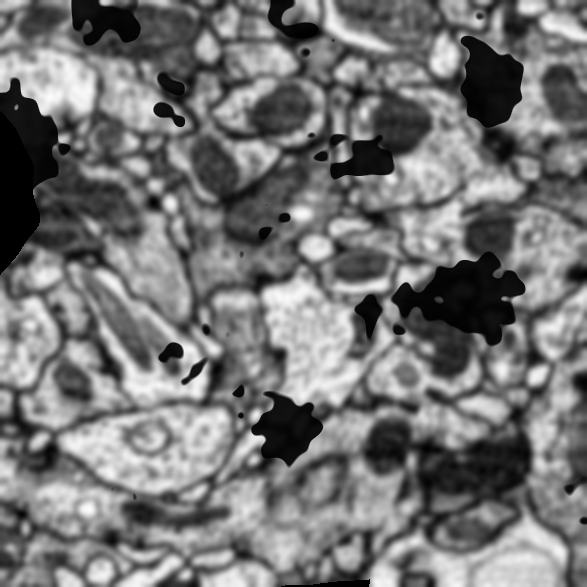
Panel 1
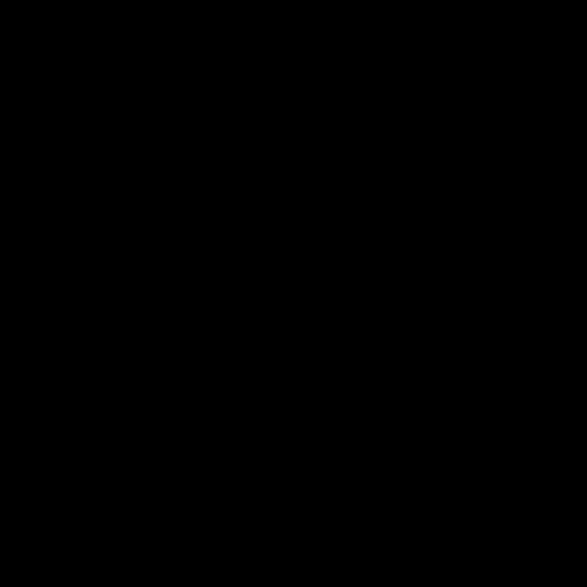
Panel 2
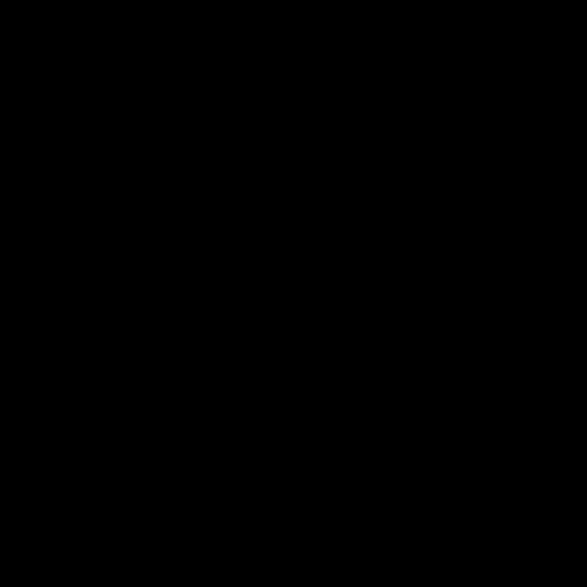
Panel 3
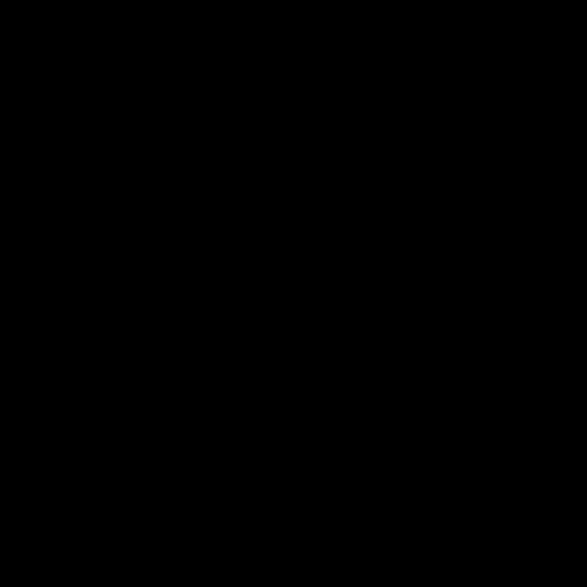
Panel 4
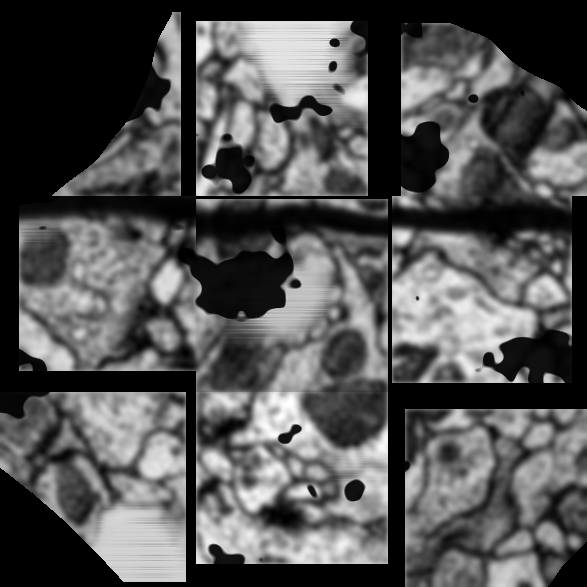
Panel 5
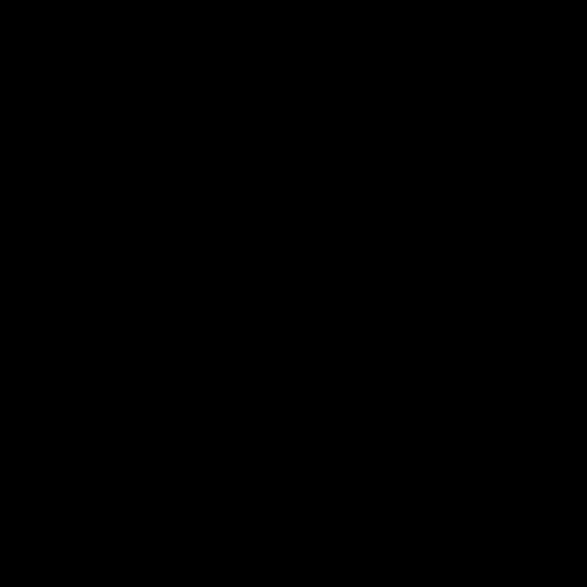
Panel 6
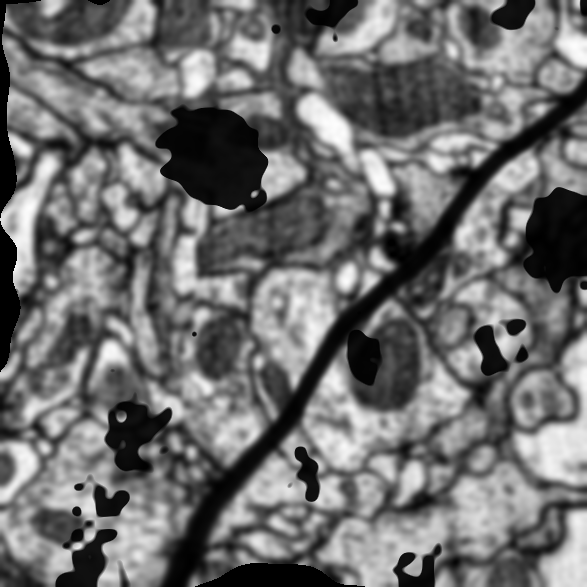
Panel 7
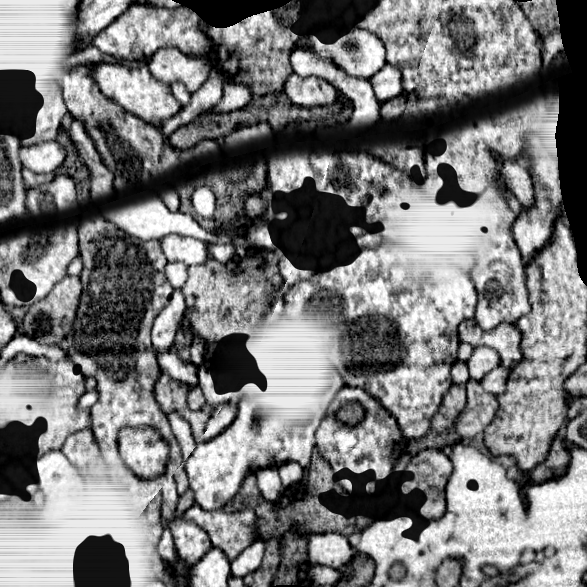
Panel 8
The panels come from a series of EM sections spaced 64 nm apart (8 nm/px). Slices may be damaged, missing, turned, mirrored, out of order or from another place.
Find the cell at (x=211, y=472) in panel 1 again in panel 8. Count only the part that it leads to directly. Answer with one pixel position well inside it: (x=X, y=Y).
(x=142, y=451)

